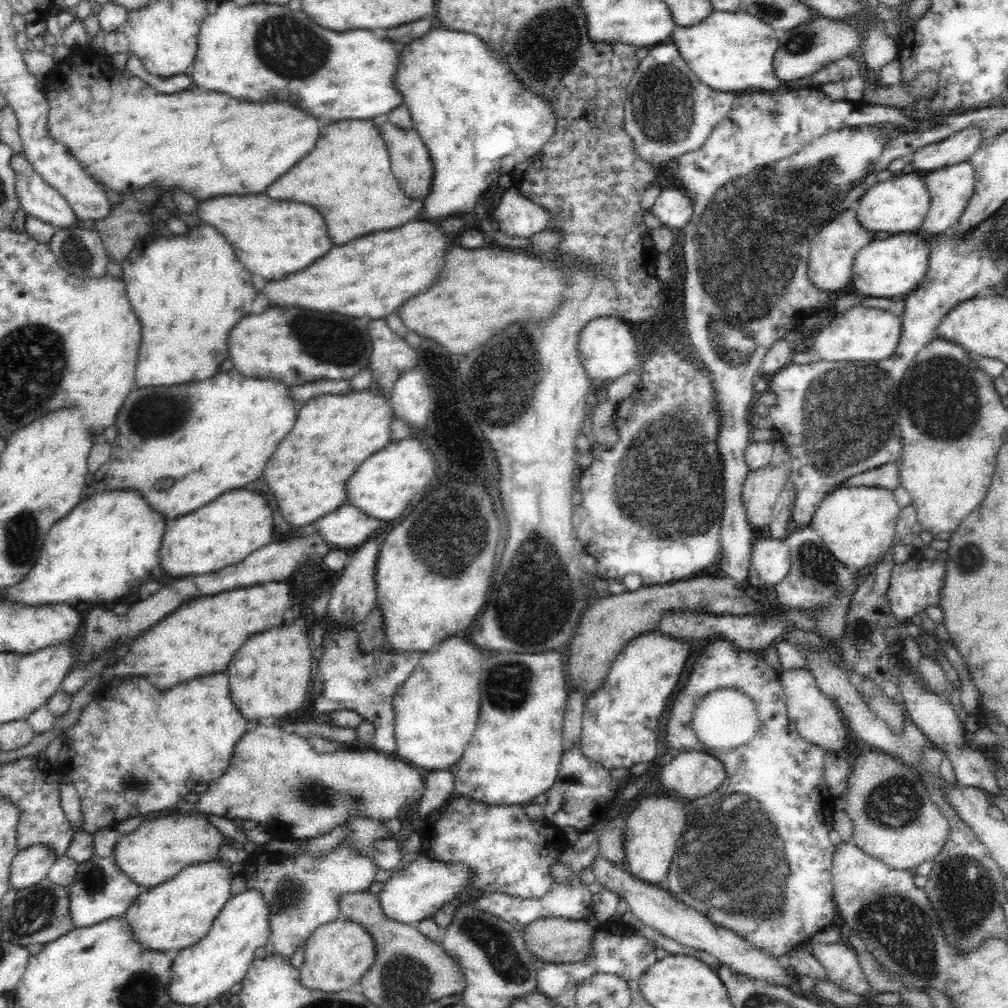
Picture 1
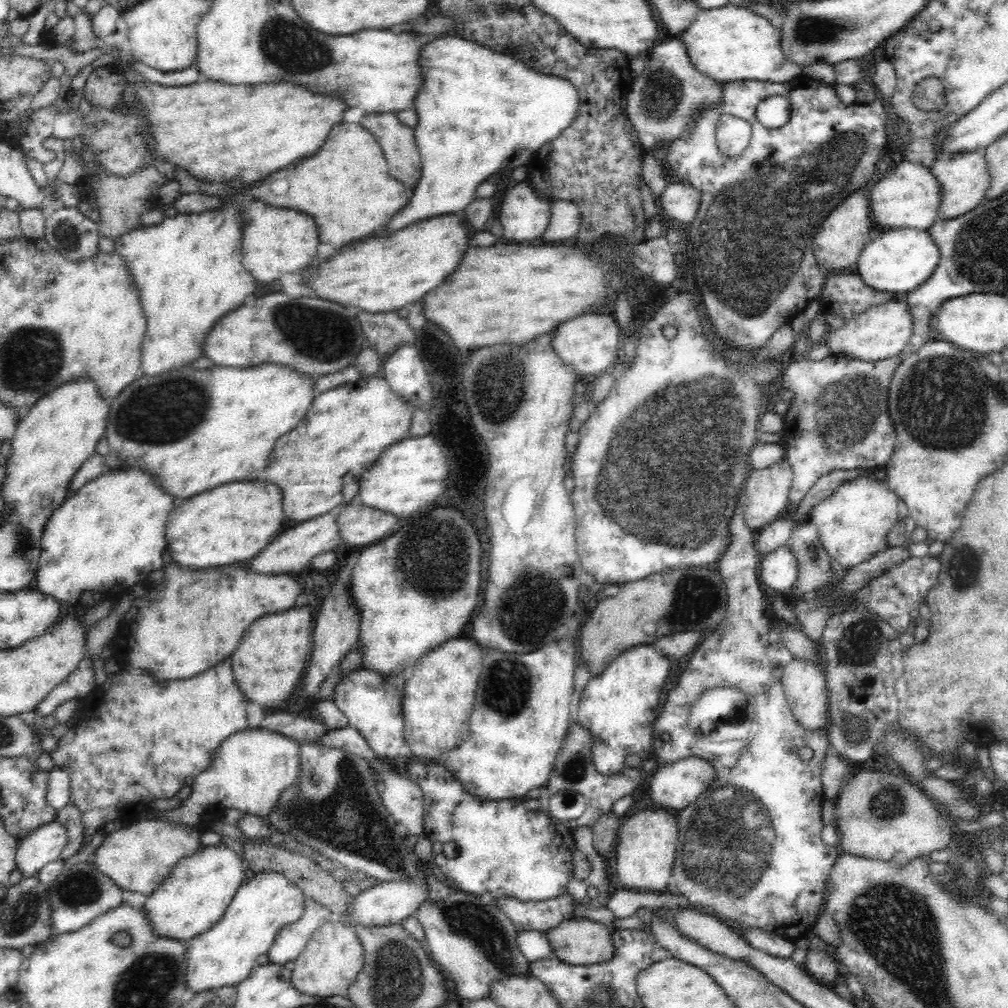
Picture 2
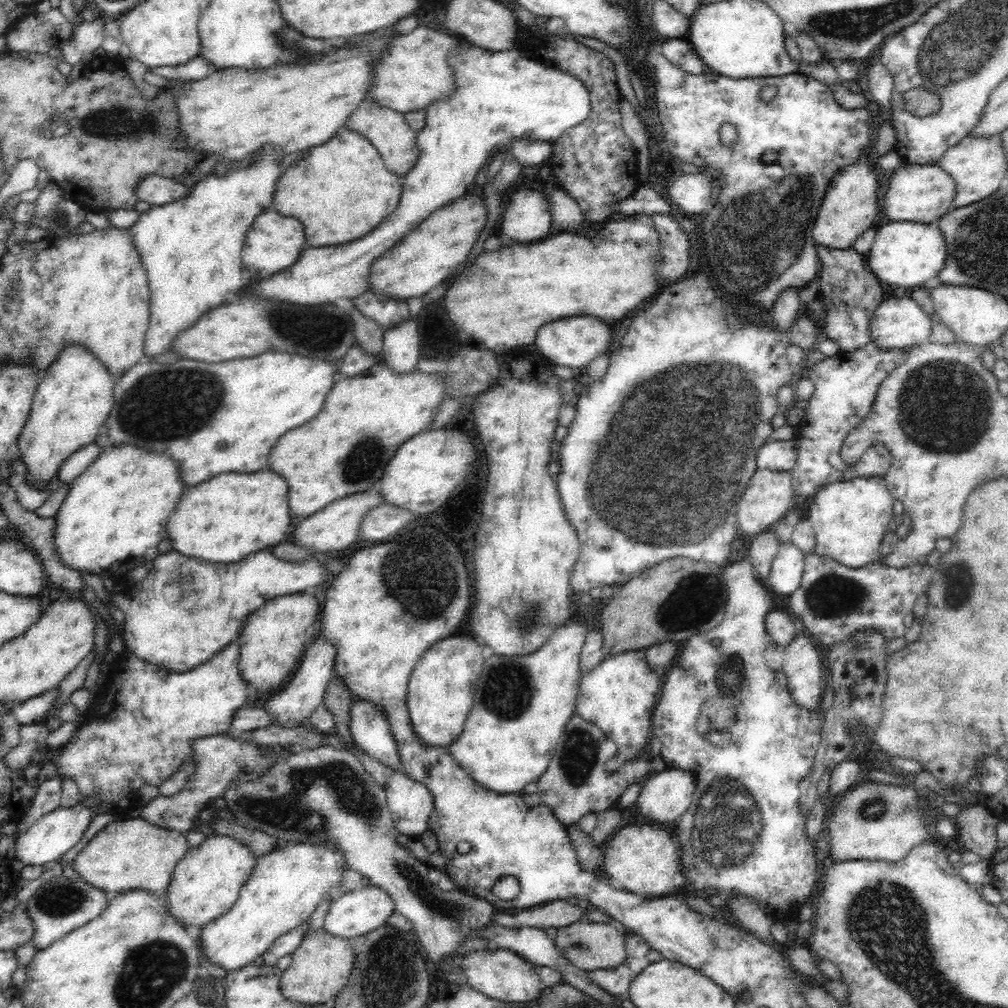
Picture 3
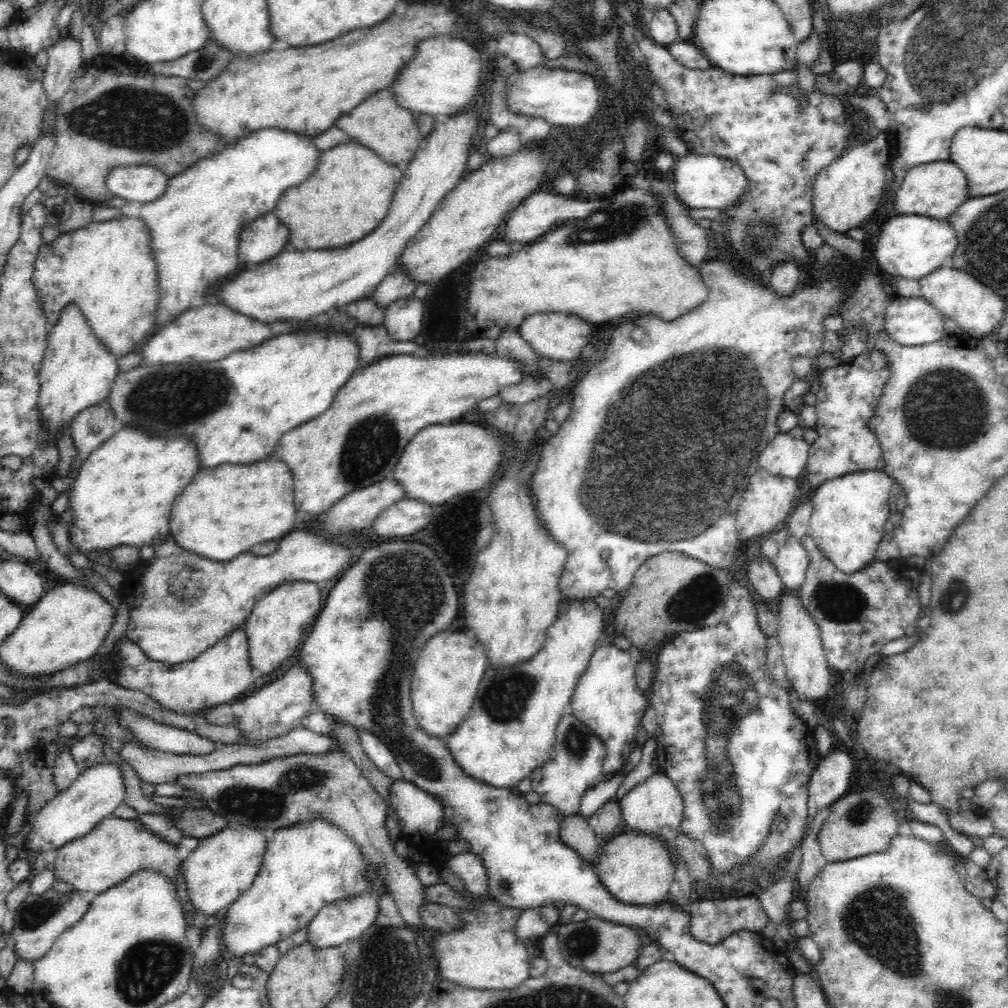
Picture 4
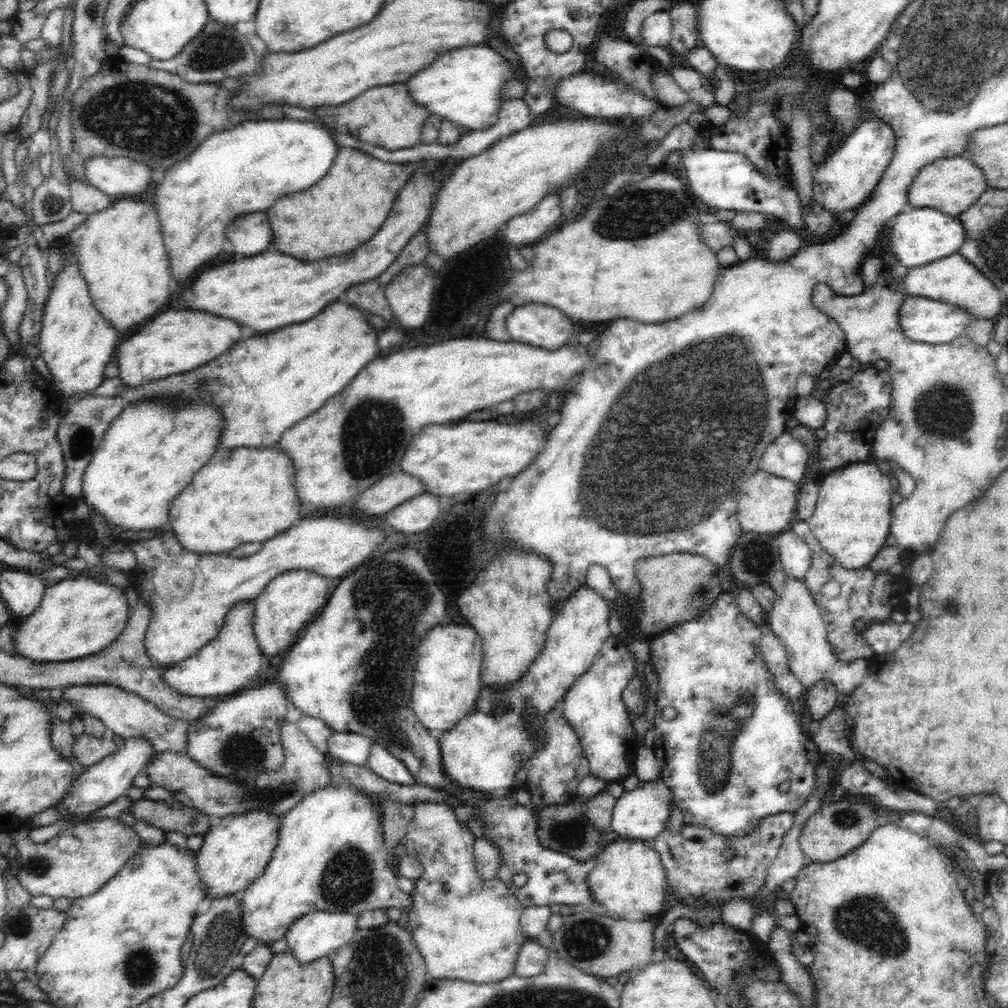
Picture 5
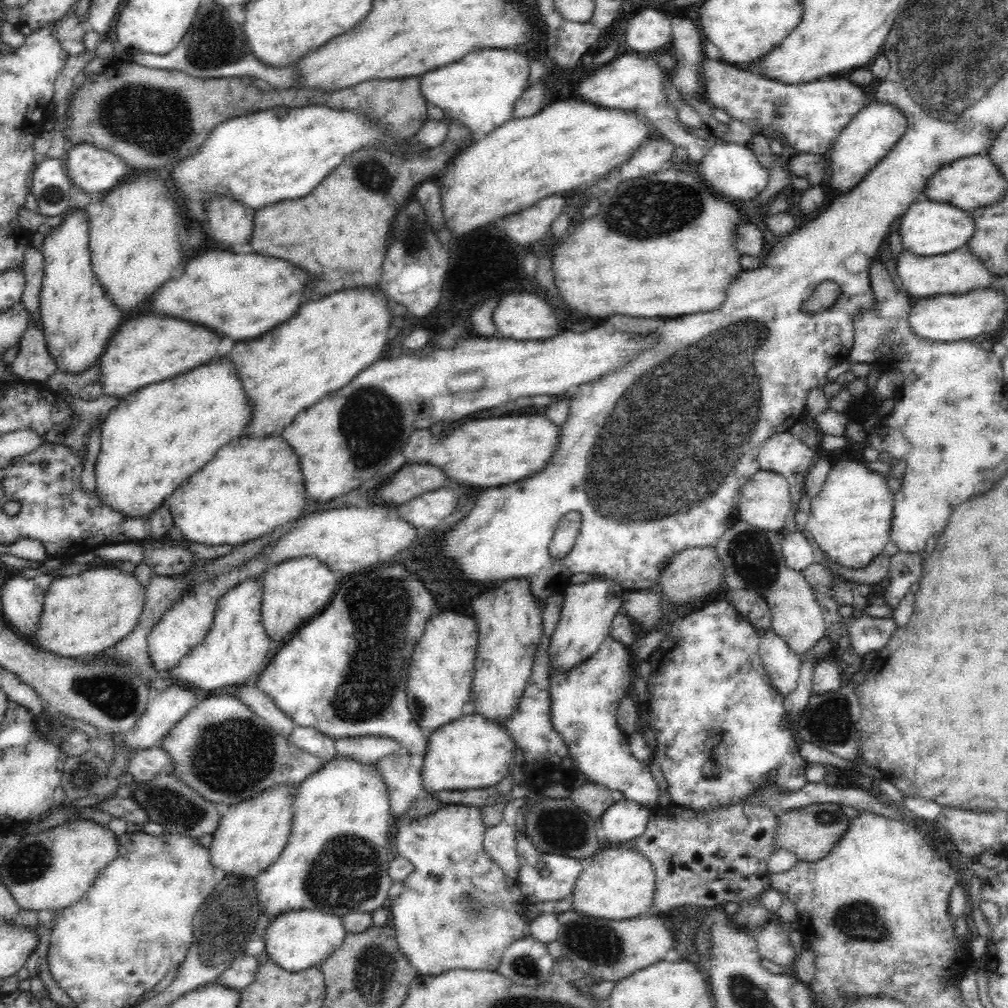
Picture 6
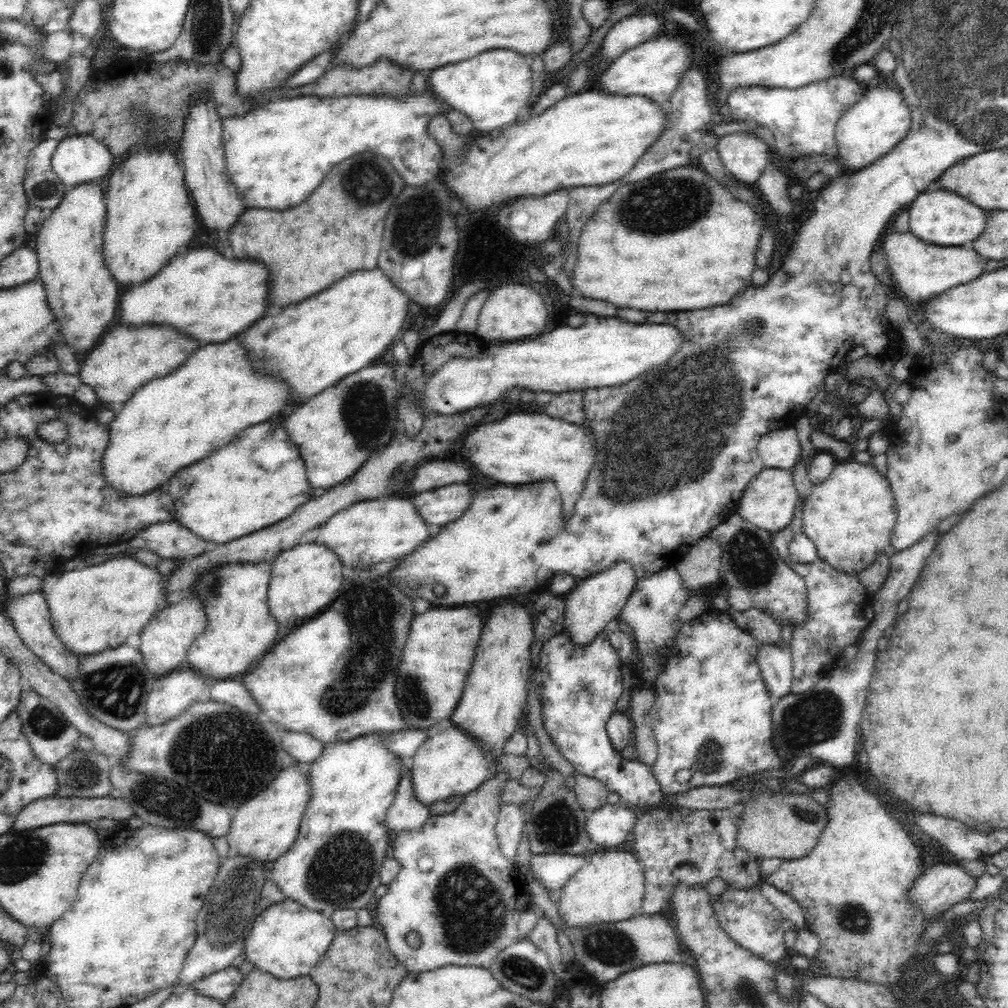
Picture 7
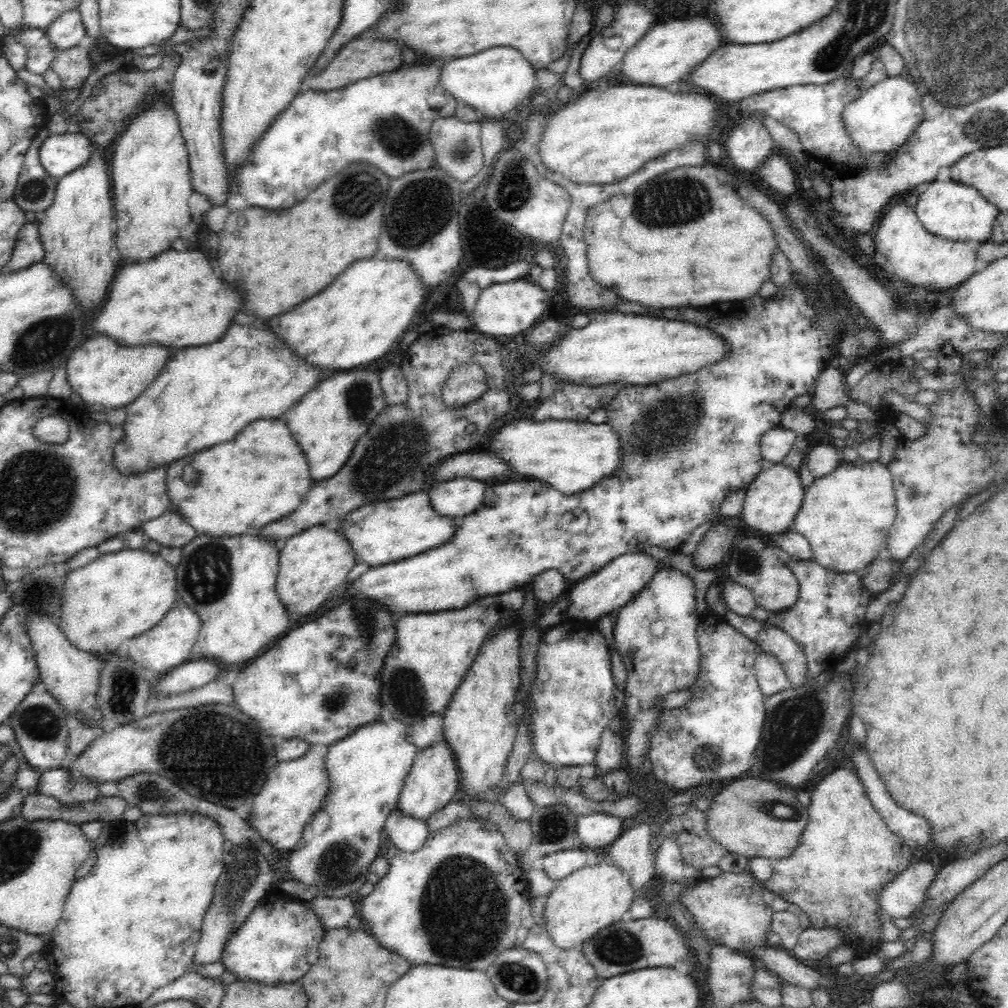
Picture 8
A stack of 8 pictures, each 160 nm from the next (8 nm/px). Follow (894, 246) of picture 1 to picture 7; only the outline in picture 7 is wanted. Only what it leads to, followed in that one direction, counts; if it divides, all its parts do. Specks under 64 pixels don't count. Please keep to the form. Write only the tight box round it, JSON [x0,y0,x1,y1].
[909,186,987,246]

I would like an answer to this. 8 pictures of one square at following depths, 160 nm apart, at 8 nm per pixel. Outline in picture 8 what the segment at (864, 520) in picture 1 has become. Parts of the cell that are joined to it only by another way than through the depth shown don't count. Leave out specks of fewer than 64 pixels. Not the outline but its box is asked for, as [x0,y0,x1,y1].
[790,457,897,572]

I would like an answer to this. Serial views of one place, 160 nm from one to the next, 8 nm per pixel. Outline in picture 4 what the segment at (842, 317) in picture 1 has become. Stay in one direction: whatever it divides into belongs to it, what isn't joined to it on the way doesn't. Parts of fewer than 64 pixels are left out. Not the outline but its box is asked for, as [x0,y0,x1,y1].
[885,297,947,346]

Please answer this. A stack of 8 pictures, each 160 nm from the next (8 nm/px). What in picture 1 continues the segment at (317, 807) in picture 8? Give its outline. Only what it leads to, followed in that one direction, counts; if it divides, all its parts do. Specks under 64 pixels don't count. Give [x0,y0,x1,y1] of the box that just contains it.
[122,857,232,957]

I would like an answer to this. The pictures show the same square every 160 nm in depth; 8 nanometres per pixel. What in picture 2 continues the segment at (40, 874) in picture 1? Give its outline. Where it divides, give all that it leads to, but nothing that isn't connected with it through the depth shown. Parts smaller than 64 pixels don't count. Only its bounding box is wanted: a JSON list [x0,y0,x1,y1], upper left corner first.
[15,818,68,876]

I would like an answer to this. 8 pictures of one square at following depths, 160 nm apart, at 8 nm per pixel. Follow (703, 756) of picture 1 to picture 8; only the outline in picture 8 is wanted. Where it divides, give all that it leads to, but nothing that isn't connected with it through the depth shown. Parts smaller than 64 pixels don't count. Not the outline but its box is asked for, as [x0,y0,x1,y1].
[576,812,622,847]

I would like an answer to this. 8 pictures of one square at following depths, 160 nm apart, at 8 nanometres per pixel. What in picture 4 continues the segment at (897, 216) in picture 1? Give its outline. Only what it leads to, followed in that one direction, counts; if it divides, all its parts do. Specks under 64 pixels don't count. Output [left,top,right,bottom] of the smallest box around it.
[894,161,970,220]

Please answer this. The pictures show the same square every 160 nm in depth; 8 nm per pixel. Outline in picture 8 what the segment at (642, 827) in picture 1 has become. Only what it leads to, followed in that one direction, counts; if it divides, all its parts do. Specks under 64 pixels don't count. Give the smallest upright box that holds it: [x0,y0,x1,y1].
[542,861,635,950]

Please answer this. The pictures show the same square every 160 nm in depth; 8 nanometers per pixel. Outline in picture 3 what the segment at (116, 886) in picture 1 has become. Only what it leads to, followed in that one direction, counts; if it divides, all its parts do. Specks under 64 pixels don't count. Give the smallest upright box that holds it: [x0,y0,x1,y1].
[25,875,108,951]

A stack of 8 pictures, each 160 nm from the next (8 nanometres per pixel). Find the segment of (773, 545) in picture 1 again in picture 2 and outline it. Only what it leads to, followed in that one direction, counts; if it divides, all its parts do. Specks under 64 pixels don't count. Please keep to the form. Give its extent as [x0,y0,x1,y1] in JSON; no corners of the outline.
[759,545,798,596]

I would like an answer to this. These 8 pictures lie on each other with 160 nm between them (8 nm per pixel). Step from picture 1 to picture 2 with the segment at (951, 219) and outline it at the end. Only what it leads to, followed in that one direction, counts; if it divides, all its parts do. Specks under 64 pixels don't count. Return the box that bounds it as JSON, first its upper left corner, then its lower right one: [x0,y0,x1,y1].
[930,150,991,219]

